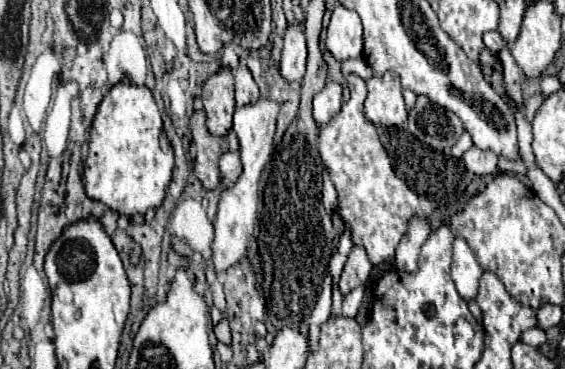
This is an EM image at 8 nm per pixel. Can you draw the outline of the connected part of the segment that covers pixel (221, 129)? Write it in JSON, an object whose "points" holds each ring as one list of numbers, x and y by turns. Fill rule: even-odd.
{"points":[[228,68,218,70,202,82,200,100,204,102,206,124,214,136,226,136,232,130,234,114,234,76]]}

